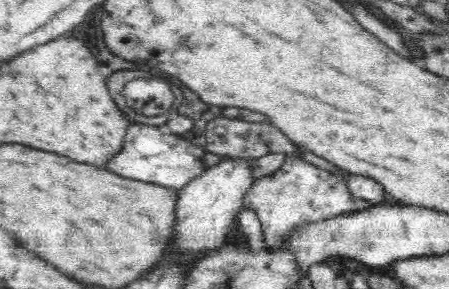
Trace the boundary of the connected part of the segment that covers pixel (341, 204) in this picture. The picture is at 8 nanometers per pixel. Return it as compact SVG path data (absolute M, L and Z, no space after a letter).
M286 157L283 165L273 173L257 179L257 183L245 195L243 209L252 211L259 218L269 247L277 249L284 235L296 224L302 221L316 222L328 220L349 213L359 213L371 209L372 205L351 194L347 181L339 175L321 169L301 158Z

